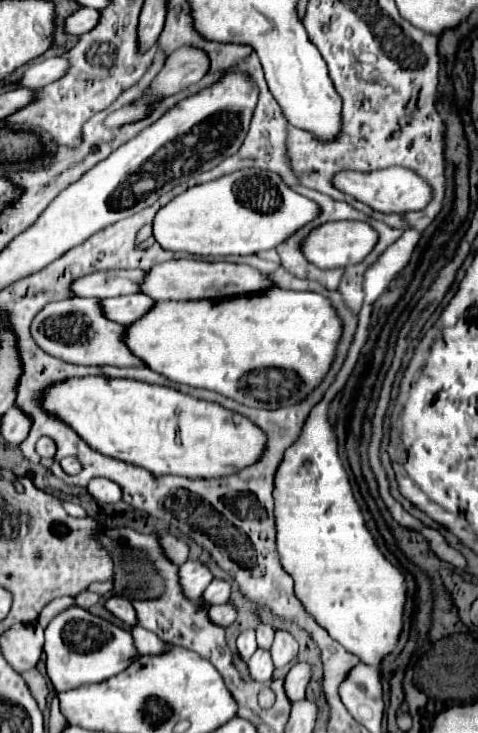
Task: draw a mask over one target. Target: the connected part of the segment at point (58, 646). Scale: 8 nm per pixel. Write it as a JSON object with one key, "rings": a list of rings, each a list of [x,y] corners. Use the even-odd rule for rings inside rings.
{"rings":[[[68,607],[54,615],[44,629],[44,637],[46,673],[58,693],[76,689],[80,685],[102,683],[124,671],[138,657],[128,631],[96,615],[90,615],[86,609],[80,607]]]}

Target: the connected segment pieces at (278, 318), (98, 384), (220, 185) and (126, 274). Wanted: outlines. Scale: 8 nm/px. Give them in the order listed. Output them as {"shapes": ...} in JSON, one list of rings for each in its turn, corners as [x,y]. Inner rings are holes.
{"shapes":[[[[268,287],[256,295],[234,299],[198,299],[154,303],[138,321],[126,327],[122,341],[152,371],[170,381],[216,391],[248,407],[284,407],[302,401],[326,375],[334,361],[342,323],[330,301],[318,293]]],[[[72,377],[46,387],[42,409],[72,427],[90,449],[138,465],[154,475],[222,477],[248,467],[262,455],[266,435],[244,415],[194,399],[172,387],[132,379]]],[[[242,169],[210,183],[186,189],[156,213],[152,231],[162,249],[190,255],[252,255],[288,239],[318,215],[318,205],[294,193],[278,175]]],[[[108,269],[94,271],[70,283],[70,291],[78,297],[118,297],[138,293],[138,279],[142,279],[142,269]]]]}

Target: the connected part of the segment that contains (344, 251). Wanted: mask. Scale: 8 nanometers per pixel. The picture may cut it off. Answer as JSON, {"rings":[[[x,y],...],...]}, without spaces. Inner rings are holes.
{"rings":[[[330,221],[322,223],[320,227],[312,229],[302,239],[302,255],[320,269],[332,269],[332,267],[346,267],[352,263],[360,263],[376,245],[376,231],[362,221]]]}

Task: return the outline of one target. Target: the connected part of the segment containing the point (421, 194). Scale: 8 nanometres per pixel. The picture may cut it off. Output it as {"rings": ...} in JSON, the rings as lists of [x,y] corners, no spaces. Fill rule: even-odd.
{"rings":[[[390,167],[390,169],[380,169],[380,171],[340,171],[334,175],[332,185],[354,197],[356,201],[372,207],[374,211],[380,213],[408,213],[408,211],[420,211],[428,205],[432,197],[432,189],[426,181],[422,181],[420,175],[414,175],[414,171],[404,169],[404,167]]]}

